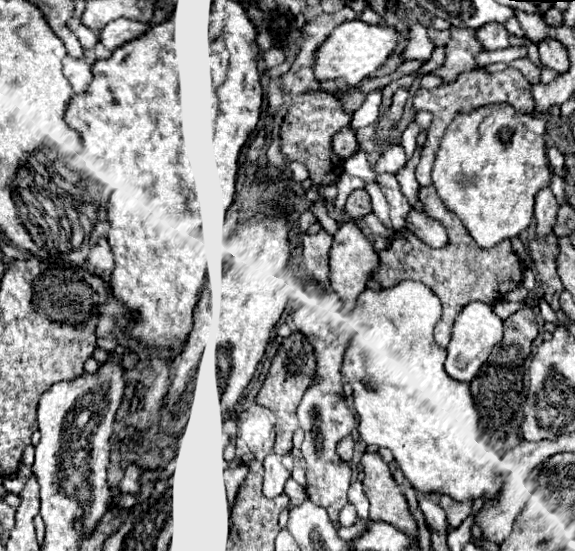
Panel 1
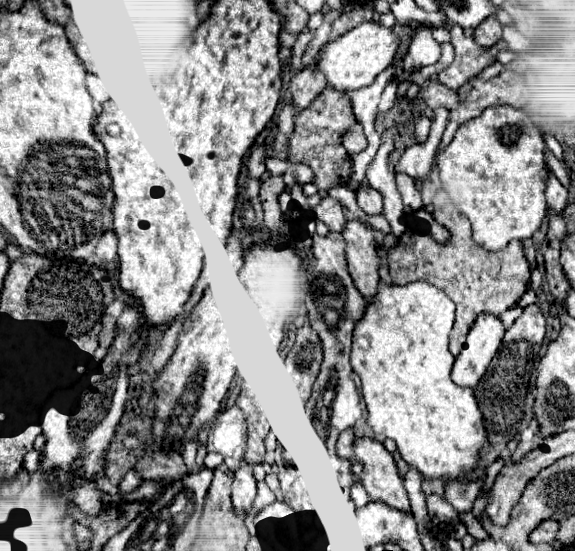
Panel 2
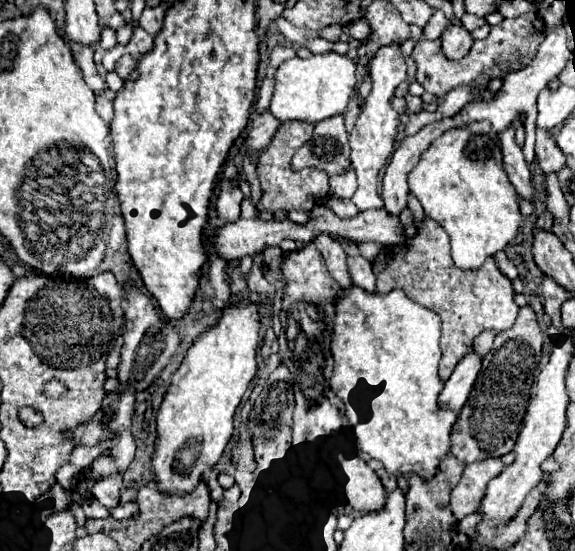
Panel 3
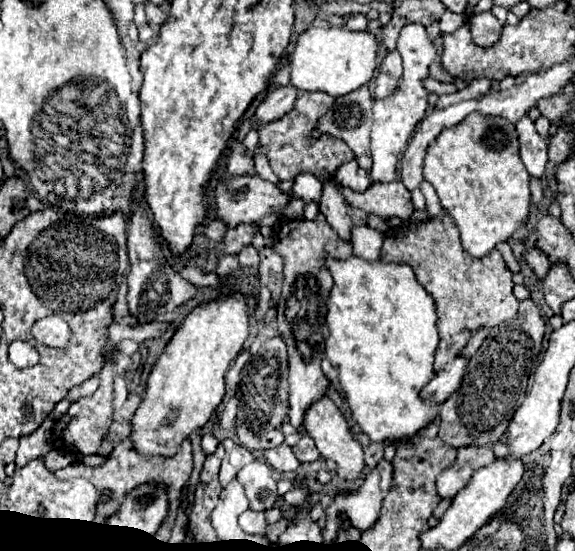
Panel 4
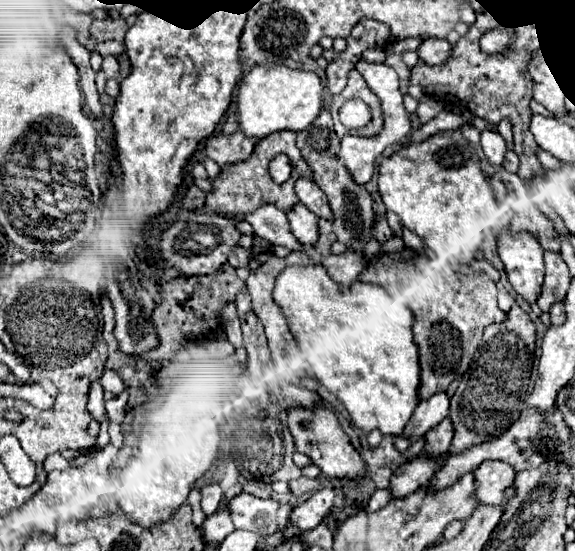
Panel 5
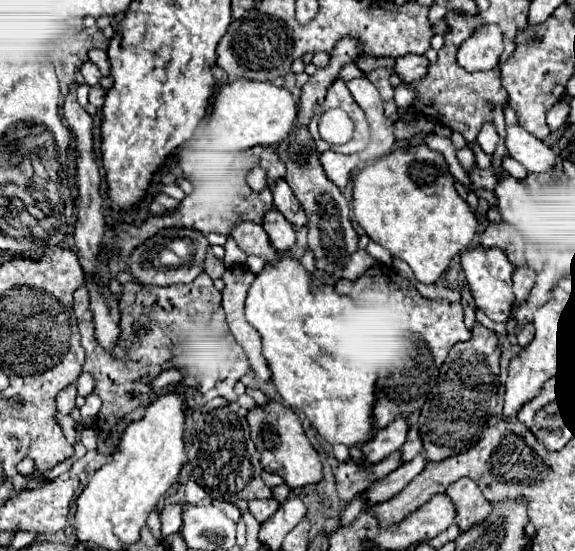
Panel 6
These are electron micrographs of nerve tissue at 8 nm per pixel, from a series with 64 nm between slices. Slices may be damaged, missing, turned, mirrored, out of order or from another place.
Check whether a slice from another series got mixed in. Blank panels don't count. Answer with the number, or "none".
none

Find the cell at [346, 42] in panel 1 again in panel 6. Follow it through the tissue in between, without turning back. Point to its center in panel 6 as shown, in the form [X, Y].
[246, 114]

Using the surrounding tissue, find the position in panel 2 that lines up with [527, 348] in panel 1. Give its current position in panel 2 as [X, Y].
[533, 350]

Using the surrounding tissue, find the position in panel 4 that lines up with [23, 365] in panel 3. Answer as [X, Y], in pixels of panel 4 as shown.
[22, 301]

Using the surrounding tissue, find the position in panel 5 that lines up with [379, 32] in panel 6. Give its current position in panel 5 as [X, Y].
[398, 19]

